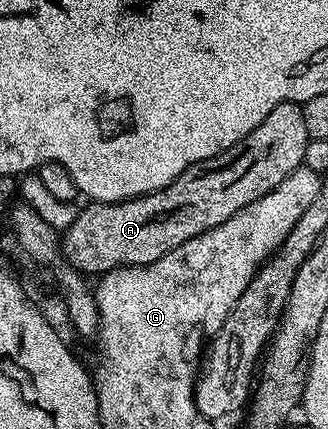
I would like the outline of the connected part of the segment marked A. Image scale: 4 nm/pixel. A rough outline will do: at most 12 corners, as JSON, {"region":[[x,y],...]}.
{"region":[[302,104],[144,197],[84,204],[62,256],[152,265],[303,165]]}

